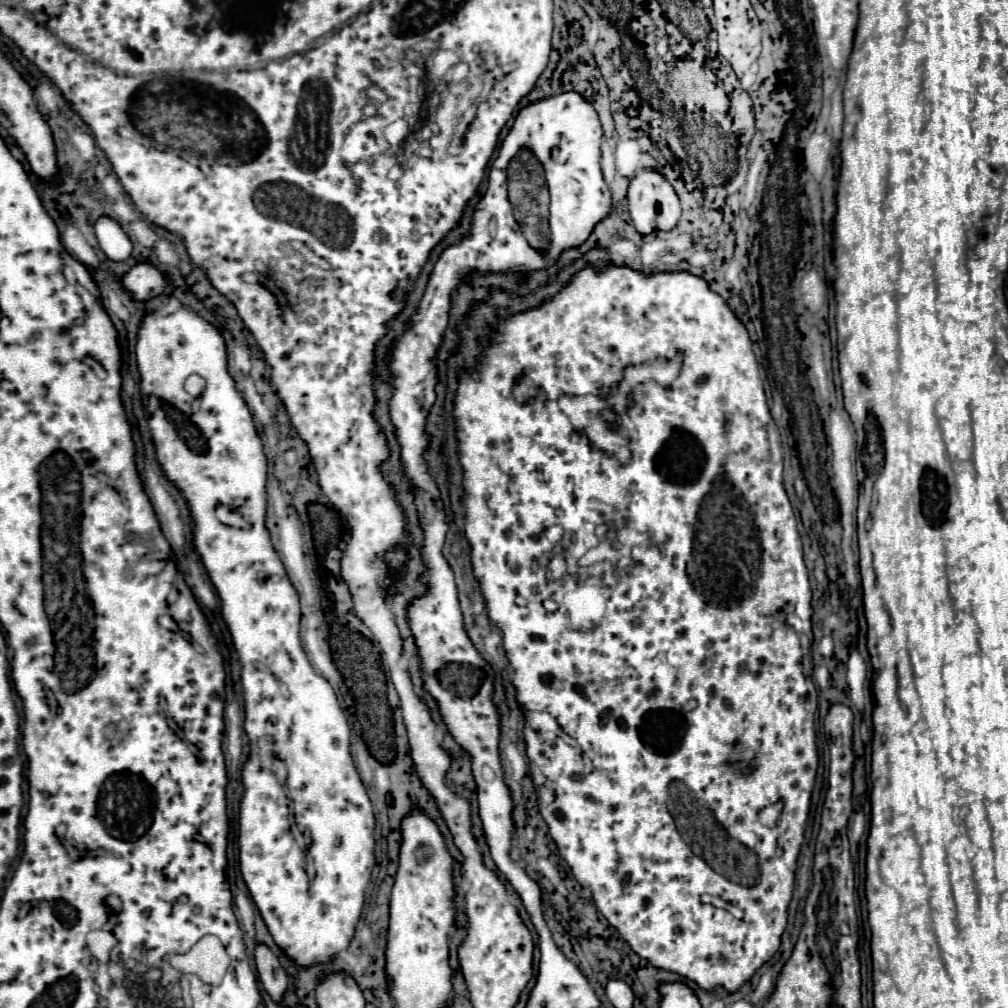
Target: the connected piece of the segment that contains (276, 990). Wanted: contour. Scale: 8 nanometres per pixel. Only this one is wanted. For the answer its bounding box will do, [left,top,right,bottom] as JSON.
[256,944,288,1002]

